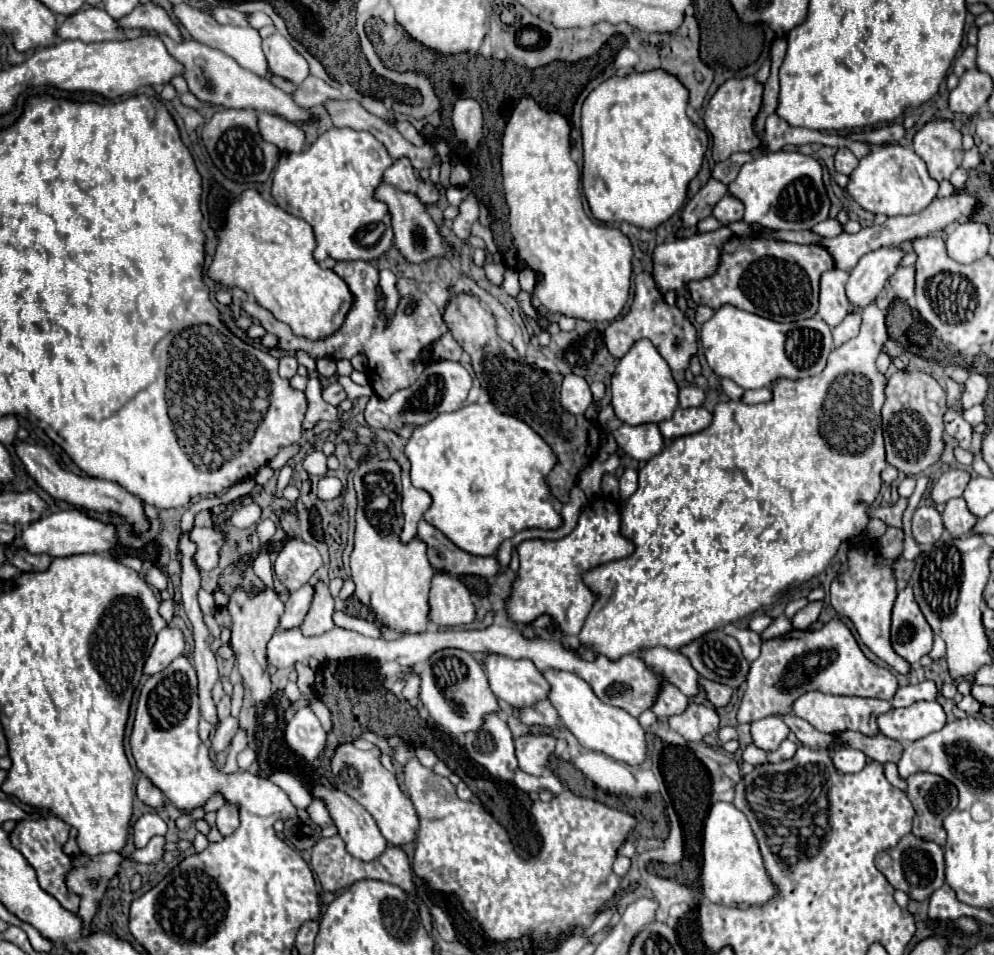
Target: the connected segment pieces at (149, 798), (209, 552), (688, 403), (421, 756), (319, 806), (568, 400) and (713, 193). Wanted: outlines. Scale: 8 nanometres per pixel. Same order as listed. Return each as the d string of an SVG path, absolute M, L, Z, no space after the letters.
M140 777L138 779L138 785L136 785L136 793L138 793L138 799L142 803L146 803L148 807L156 809L156 811L162 811L164 809L164 795L158 787L152 785L150 779L146 777Z
M194 527L190 531L190 539L196 543L194 563L200 571L210 571L218 565L218 551L224 543L224 535L216 529Z
M694 385L682 387L680 389L680 407L688 409L688 407L700 407L706 399L706 393Z
M424 747L416 749L416 759L418 759L424 767L434 767L436 761L438 761L438 757L436 757L430 749L424 749Z
M314 799L314 803L310 805L308 813L310 813L310 819L312 819L316 825L320 825L320 827L334 825L334 821L332 821L332 817L330 817L330 813L328 813L326 805L324 805L322 801L318 801L318 799Z
M566 375L560 391L560 405L570 415L584 413L592 403L592 393L588 383L578 375Z
M710 179L706 187L702 187L684 207L682 211L682 227L680 229L690 229L698 221L706 219L712 215L712 207L728 193L728 187L716 179Z

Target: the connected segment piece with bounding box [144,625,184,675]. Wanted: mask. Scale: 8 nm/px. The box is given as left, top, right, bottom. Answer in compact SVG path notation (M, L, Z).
M172 625L164 627L154 643L154 649L144 665L144 673L146 675L154 675L160 673L162 669L166 669L176 657L180 657L184 651L184 633Z

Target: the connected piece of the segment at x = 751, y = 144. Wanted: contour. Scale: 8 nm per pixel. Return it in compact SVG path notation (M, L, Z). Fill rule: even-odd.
M754 77L728 79L708 101L704 111L704 125L712 135L712 157L714 161L726 161L732 153L752 151L760 145L760 139L752 131L752 121L760 111L762 85Z

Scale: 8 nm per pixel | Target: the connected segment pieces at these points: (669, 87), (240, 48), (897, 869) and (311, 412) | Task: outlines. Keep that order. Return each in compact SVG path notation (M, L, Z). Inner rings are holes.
M664 71L610 77L588 95L582 105L582 189L590 211L598 221L630 223L642 229L656 229L684 205L688 183L698 175L708 149L706 131L698 129L688 119L686 107L688 89L682 83L676 83L672 75L664 75Z
M174 3L172 5L172 17L178 19L178 23L192 35L194 41L198 43L204 43L212 49L218 49L218 51L224 51L226 55L230 55L232 59L236 59L242 67L254 71L256 75L260 77L266 77L268 75L268 65L266 65L266 59L264 59L264 53L260 51L260 35L256 29L252 27L234 27L234 25L220 25L216 19L212 19L210 15L202 13L200 9L194 9L190 7L188 3Z
M906 835L896 847L878 853L876 867L886 875L888 883L894 889L902 889L910 899L924 901L932 895L932 891L944 885L944 855L942 847L932 841L924 841L916 835Z
M310 375L308 387L308 413L304 419L304 429L312 429L318 421L336 421L338 419L338 409L322 399L322 379L318 375Z

